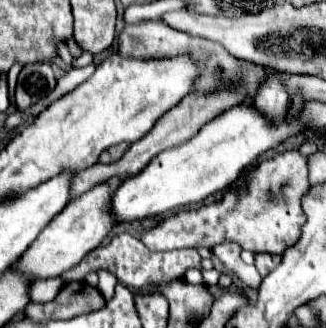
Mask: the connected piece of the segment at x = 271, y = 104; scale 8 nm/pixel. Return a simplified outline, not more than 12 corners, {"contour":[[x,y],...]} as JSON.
{"contour":[[271,76],[255,96],[255,106],[281,122],[289,96]]}

